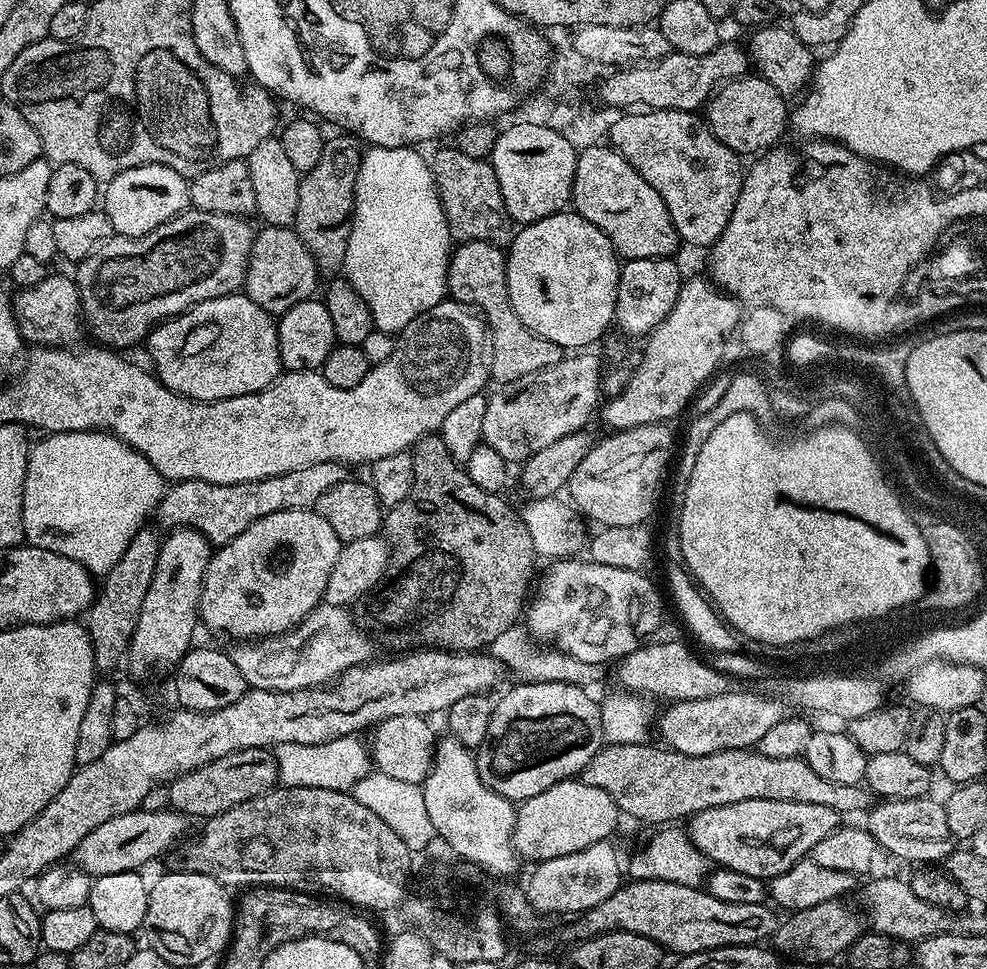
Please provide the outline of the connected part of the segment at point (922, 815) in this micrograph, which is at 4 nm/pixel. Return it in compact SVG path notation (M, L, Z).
M921 798L919 800L884 800L877 803L875 807L867 813L866 827L870 835L874 837L877 845L884 848L892 856L897 856L900 860L913 860L913 865L928 866L933 862L943 862L948 855L954 851L954 841L950 834L950 825L946 823L943 803L938 799Z

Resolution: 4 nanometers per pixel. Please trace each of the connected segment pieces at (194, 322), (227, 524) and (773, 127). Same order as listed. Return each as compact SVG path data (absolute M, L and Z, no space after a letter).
M233 294L207 300L148 333L151 367L157 380L188 400L211 402L261 392L282 374L276 325L273 313L262 310L249 296Z
M335 460L314 462L314 466L302 466L302 470L290 470L274 478L262 478L241 484L182 480L173 483L161 496L158 517L160 516L161 522L165 524L165 529L187 526L201 532L213 546L219 546L238 538L238 534L242 534L246 526L250 526L258 518L266 518L266 514L295 508L311 509L318 502L318 498L326 494L326 490L333 489L338 486L338 482L345 479L345 465Z
M759 74L740 76L716 89L706 105L706 119L714 138L741 157L755 157L775 149L790 124L789 101Z

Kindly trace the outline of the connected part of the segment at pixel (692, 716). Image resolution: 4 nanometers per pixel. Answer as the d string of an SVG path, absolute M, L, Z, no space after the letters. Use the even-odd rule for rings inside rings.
M729 690L721 696L714 698L702 698L701 700L677 700L669 703L664 713L658 716L658 732L665 745L673 752L681 752L687 756L705 756L706 754L718 754L722 750L749 750L759 745L760 739L772 726L778 726L786 718L785 705L776 700L767 700L756 692L735 692Z

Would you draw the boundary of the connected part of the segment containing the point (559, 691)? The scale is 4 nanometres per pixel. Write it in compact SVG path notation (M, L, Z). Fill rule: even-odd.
M520 682L505 694L501 700L495 701L490 718L490 730L486 730L486 738L480 748L475 749L476 769L482 782L494 794L513 802L526 798L534 798L534 794L542 794L542 790L550 790L563 780L579 777L581 770L604 747L604 731L602 730L601 705L592 697L591 691L563 682Z

